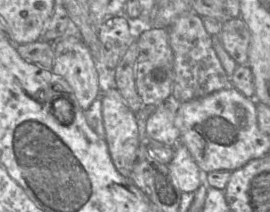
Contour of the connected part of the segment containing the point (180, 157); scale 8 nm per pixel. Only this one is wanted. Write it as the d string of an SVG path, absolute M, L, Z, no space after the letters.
M181 143L175 146L168 169L182 193L194 193L202 184L206 184L205 174L208 173L199 169L188 149Z

